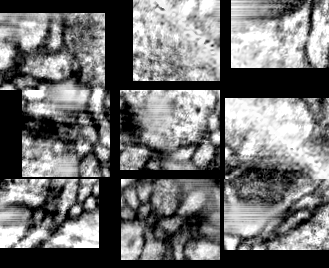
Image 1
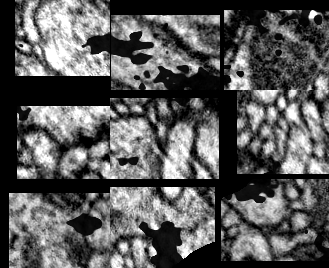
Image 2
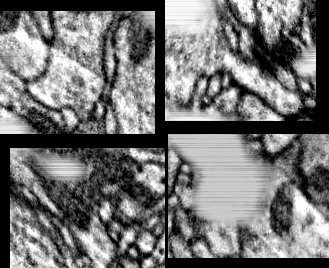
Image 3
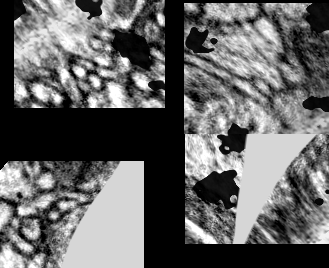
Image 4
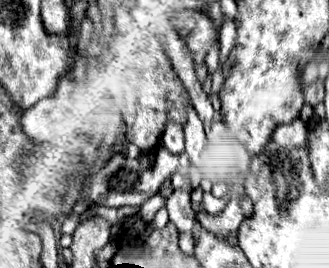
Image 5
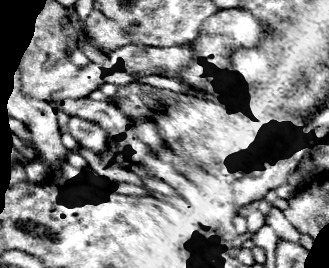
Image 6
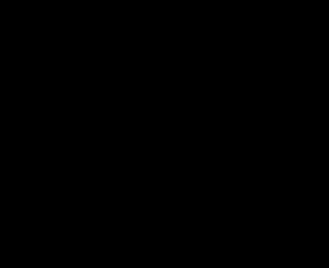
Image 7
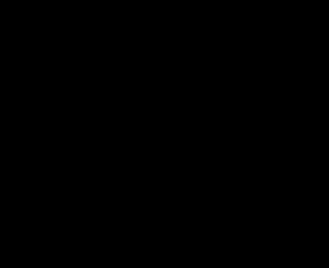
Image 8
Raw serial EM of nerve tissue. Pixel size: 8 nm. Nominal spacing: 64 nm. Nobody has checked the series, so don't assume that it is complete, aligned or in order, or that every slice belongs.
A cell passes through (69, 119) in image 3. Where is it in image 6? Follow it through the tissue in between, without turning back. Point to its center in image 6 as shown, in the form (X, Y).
(253, 67)

